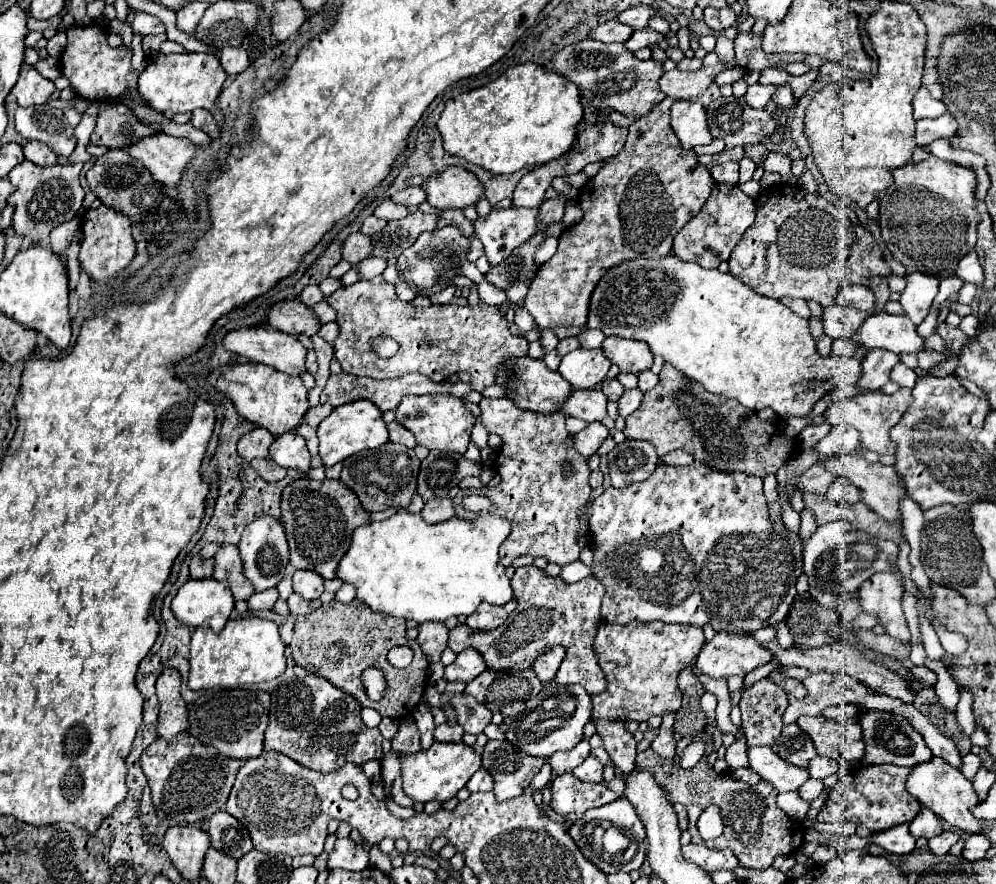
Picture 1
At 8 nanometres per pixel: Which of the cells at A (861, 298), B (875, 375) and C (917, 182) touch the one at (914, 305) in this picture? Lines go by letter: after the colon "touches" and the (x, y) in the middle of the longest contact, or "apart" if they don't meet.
A: apart
B: apart
C: touches (924, 273)

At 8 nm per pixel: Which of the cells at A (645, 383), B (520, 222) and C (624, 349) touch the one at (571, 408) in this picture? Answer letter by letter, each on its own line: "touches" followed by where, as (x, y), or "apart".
A: apart
B: apart
C: apart

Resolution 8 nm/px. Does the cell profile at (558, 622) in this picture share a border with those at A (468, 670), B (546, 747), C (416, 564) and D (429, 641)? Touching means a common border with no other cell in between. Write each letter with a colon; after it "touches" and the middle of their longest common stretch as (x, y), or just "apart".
A: touches (478, 652)
B: touches (569, 684)
C: touches (512, 588)
D: touches (447, 638)

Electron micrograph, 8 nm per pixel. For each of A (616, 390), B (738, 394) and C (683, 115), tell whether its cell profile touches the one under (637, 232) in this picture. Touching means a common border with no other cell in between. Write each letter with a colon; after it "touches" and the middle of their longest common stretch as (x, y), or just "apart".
A: apart
B: touches (615, 266)
C: touches (674, 131)

